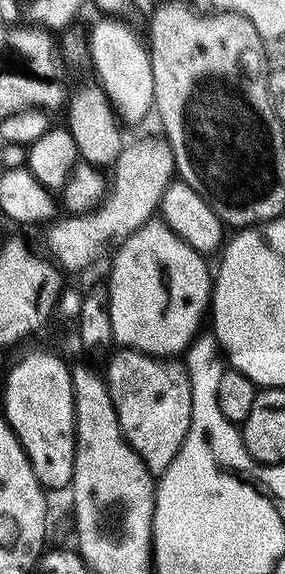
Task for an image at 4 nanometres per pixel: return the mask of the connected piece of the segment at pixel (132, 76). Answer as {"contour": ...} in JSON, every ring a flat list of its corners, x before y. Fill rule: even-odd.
{"contour":[[102,19,88,29,88,59,98,72,97,84,106,93,119,120,138,125,149,114,153,114,155,101,155,79,149,48,137,33,122,19]]}

